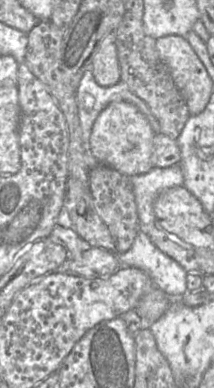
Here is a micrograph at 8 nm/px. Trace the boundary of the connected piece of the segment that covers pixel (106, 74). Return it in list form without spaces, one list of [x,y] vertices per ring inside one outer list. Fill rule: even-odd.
[[[115,31],[108,33],[102,39],[93,58],[92,72],[96,83],[102,87],[113,86],[120,81]]]

